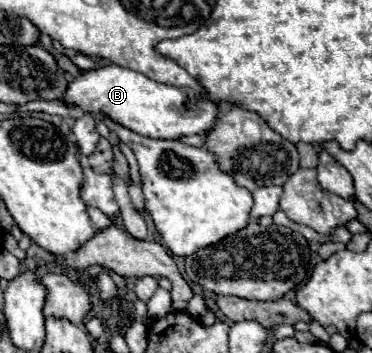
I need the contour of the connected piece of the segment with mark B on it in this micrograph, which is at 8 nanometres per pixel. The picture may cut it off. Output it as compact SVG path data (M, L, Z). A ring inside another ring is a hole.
M112 63L98 69L82 71L76 79L68 83L62 101L66 105L80 107L84 113L104 115L122 127L152 139L178 139L182 135L202 135L218 119L218 109L212 101L192 97L184 89L152 81L138 71L124 69ZM186 101L192 101L194 105L186 107Z

